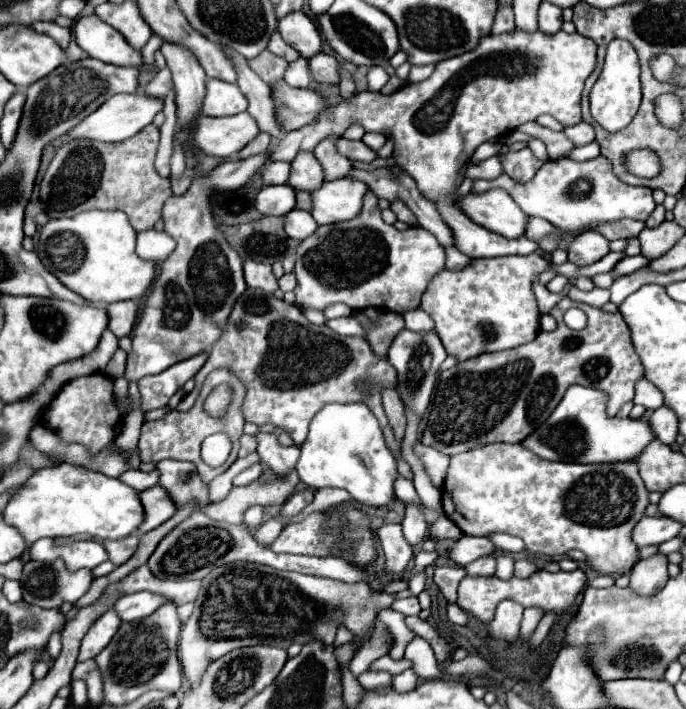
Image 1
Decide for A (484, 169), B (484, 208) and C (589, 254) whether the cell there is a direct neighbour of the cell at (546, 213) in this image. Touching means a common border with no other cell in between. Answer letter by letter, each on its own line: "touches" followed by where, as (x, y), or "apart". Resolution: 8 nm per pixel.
A: touches (489, 179)
B: touches (508, 195)
C: touches (584, 230)

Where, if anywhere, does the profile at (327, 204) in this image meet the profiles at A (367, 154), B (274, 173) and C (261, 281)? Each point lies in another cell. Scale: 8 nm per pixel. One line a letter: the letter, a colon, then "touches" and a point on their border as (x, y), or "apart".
A: apart
B: apart
C: apart

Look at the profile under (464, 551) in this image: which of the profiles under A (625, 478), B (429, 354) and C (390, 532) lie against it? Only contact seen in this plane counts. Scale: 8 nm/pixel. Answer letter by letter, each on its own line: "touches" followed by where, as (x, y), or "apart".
A: touches (475, 535)
B: apart
C: apart

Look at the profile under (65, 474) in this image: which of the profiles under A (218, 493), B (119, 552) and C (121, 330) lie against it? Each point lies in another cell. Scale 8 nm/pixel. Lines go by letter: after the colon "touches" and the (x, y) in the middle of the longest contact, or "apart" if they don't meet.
A: apart
B: touches (120, 538)
C: apart

